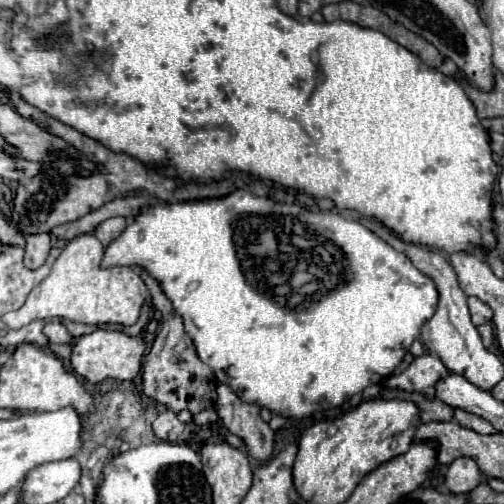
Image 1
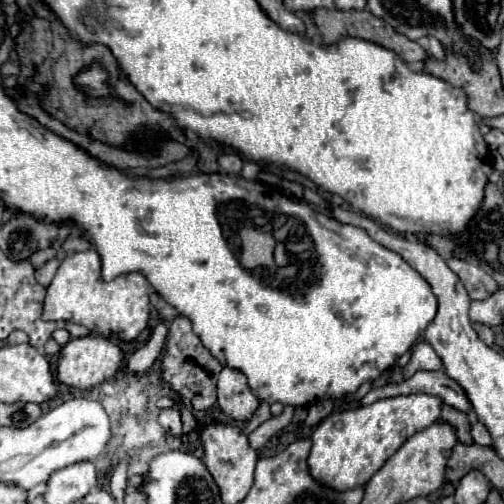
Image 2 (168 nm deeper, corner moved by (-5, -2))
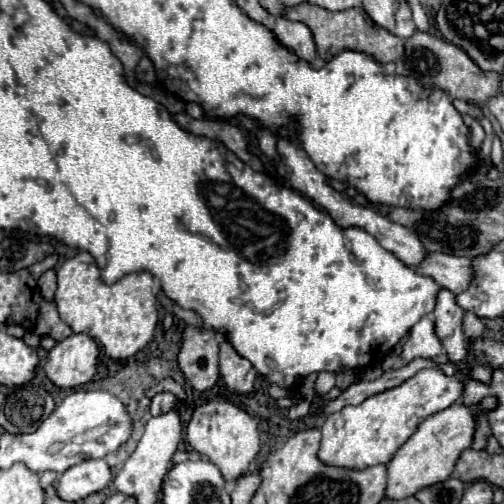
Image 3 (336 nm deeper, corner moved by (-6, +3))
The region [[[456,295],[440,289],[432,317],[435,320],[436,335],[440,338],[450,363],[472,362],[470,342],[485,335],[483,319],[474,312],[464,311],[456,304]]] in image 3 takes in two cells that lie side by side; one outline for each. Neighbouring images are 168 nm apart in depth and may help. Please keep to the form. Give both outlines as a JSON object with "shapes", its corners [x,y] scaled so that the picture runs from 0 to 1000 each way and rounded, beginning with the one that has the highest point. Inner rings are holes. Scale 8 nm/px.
{"shapes":[[[[873,573],[857,629],[863,635],[865,665],[873,671],[881,698],[893,720],[937,718],[933,679],[917,657],[921,613],[905,603],[905,585],[885,573]]],[[[923,617],[917,631],[917,657],[921,657],[921,667],[927,667],[935,677],[954,671],[956,665],[962,665],[958,633],[944,627],[940,619]]]]}

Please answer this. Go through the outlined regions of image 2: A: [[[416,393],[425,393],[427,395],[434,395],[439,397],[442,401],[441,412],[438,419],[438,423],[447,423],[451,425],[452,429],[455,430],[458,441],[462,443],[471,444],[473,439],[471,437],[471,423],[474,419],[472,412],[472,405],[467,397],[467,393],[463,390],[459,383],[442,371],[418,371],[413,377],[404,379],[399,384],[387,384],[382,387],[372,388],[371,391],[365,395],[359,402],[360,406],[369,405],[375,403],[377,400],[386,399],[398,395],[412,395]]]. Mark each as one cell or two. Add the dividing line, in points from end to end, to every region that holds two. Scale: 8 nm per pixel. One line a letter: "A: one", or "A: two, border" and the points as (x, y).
A: two, border (442, 404), (446, 403), (460, 412), (472, 415)

